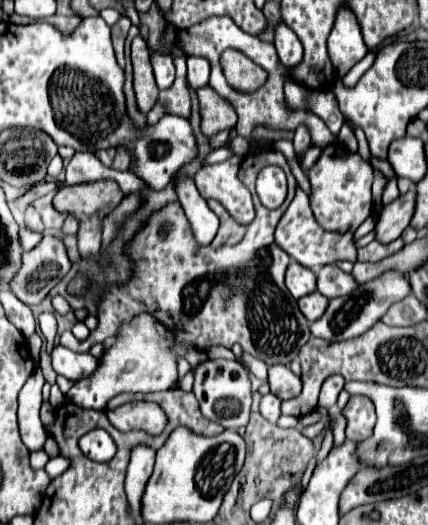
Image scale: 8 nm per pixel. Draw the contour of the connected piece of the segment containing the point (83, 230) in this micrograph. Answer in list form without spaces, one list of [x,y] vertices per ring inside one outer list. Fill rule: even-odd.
[[[86,182],[86,184],[78,184],[78,186],[60,186],[60,190],[56,192],[52,206],[58,212],[66,212],[76,216],[76,220],[80,222],[78,226],[78,248],[80,248],[80,256],[96,256],[100,250],[100,242],[102,242],[102,220],[106,218],[108,212],[112,212],[120,200],[124,198],[122,190],[118,188],[116,182]]]

